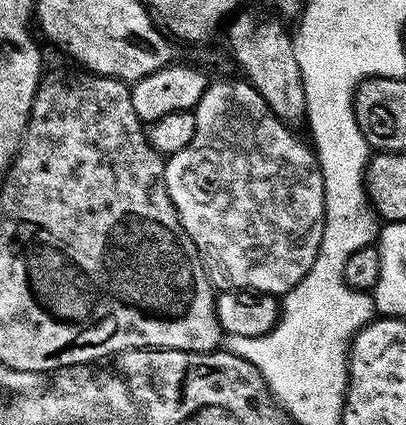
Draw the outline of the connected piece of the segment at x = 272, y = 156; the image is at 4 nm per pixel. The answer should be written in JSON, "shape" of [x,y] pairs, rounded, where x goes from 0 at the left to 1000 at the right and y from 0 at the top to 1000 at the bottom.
{"shape":[[[626,202],[596,219],[606,219],[596,242],[621,256],[611,275],[596,275],[596,308],[478,308],[468,336],[411,372],[404,438],[534,682],[697,694],[764,638],[783,581],[793,581],[798,424],[766,339],[727,322],[658,242],[640,242],[643,224]]]}

